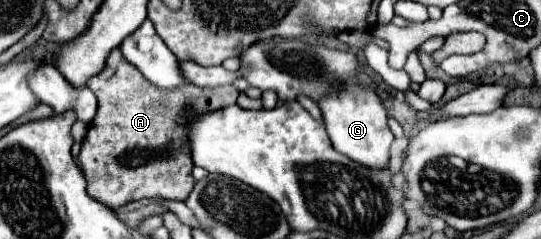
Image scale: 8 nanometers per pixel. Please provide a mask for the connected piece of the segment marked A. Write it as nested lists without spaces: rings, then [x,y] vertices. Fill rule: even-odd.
[[[120,46],[110,52],[104,70],[92,76],[86,86],[98,98],[98,112],[88,126],[88,136],[82,142],[78,160],[88,182],[88,194],[110,208],[142,198],[186,200],[194,186],[194,162],[186,124],[196,114],[208,114],[208,110],[236,104],[240,96],[232,84],[218,88],[186,84],[160,90],[120,54]]]

